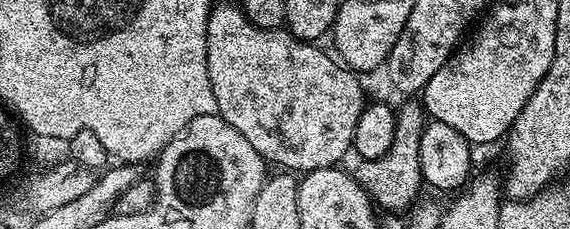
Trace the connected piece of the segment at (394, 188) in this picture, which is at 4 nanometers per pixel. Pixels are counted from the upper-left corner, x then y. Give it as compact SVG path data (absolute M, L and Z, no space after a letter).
M405 101L397 111L395 141L391 141L391 149L387 149L383 157L367 159L356 164L358 167L357 171L355 170L355 178L358 185L382 212L405 213L418 202L417 194L420 193L421 187L423 188L419 165L419 141L423 137L426 122L427 116L422 104L417 101Z

